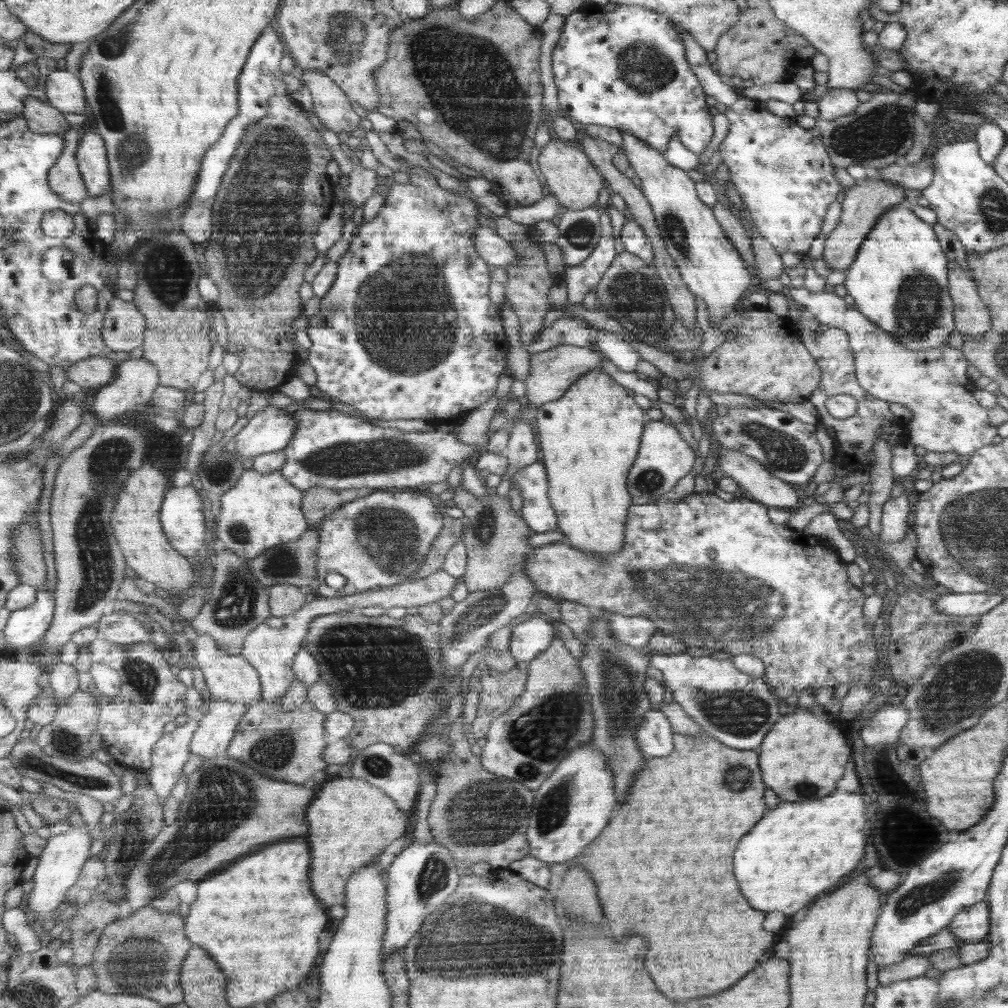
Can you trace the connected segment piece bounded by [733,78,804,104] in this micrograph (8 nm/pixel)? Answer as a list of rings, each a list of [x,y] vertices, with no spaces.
[[[792,78],[771,82],[762,86],[754,85],[752,87],[745,87],[744,83],[742,83],[740,86],[734,85],[733,88],[735,88],[739,95],[754,100],[761,100],[762,102],[774,99],[794,104],[798,100],[804,99],[800,88],[792,82]]]

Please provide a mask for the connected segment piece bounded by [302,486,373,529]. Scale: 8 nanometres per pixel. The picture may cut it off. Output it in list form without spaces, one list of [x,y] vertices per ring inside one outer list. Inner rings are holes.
[[[313,486],[303,491],[302,509],[311,529],[319,526],[324,517],[332,514],[337,507],[340,507],[351,500],[358,500],[370,494],[371,488],[347,488],[336,490],[325,486]]]

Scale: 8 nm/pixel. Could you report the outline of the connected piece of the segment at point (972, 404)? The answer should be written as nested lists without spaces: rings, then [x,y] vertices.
[[[788,286],[785,290],[788,298],[794,300],[799,306],[809,310],[818,322],[826,324],[829,328],[840,328],[847,332],[850,338],[851,348],[855,355],[855,372],[858,374],[859,384],[867,389],[872,396],[888,402],[898,402],[902,406],[909,408],[914,415],[912,430],[909,432],[909,440],[914,446],[922,446],[930,452],[957,452],[962,457],[969,457],[973,452],[987,447],[996,438],[996,426],[990,426],[988,422],[988,410],[982,408],[976,398],[972,396],[974,390],[979,386],[974,386],[974,382],[968,380],[966,376],[966,360],[964,360],[963,349],[953,346],[940,346],[938,348],[913,351],[906,348],[900,342],[896,342],[888,332],[878,328],[874,321],[859,311],[844,298],[837,296],[834,292],[811,292],[805,287],[794,288]]]

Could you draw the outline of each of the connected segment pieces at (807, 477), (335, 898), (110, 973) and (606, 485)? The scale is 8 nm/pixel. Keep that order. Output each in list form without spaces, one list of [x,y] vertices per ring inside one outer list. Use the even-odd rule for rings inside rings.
[[[734,406],[724,416],[712,415],[709,430],[714,443],[724,449],[746,453],[760,461],[772,476],[790,484],[811,484],[816,468],[822,464],[822,450],[816,440],[816,425],[808,424],[792,413],[775,406]]]
[[[349,775],[322,786],[312,808],[308,808],[308,824],[312,824],[312,836],[308,836],[312,840],[312,856],[316,856],[312,888],[316,888],[316,896],[328,906],[343,905],[348,878],[406,832],[406,816],[396,808],[394,800],[366,780]]]
[[[148,905],[132,914],[123,914],[103,934],[92,964],[98,971],[98,986],[108,994],[138,992],[160,1000],[166,1006],[184,1004],[184,960],[194,944],[186,936],[186,920],[176,912],[164,912]]]
[[[594,369],[593,371],[585,372],[558,400],[543,404],[536,409],[535,430],[538,432],[540,450],[542,450],[542,456],[544,456],[542,462],[547,470],[551,504],[556,509],[556,512],[561,512],[558,530],[562,531],[562,534],[565,536],[564,543],[572,545],[575,549],[596,553],[600,558],[613,555],[623,547],[624,539],[626,538],[624,531],[626,530],[628,511],[630,506],[632,506],[633,498],[627,489],[627,477],[634,460],[636,460],[640,444],[642,444],[644,426],[649,423],[644,420],[644,408],[641,408],[640,404],[636,403],[636,395],[632,396],[632,392],[628,392],[628,388],[622,387],[620,380],[616,380],[616,376],[612,376],[612,372]]]

